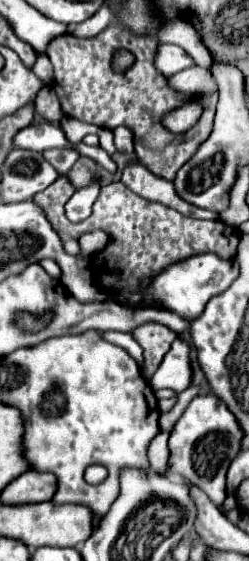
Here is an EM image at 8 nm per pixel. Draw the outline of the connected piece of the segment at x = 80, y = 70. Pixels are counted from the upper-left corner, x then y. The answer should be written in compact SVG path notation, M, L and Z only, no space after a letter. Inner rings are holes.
M112 22L96 38L82 40L70 34L58 36L58 40L54 40L54 44L50 44L50 48L46 50L46 56L54 66L54 86L66 116L74 116L76 120L90 122L108 130L114 130L118 126L132 128L137 160L156 176L164 176L166 180L173 181L178 168L186 164L196 154L200 144L210 136L218 94L206 92L198 96L204 106L204 114L190 132L172 134L162 128L162 114L181 106L184 100L188 100L188 96L184 92L172 90L168 86L168 78L156 70L154 56L158 46L160 40L156 36L138 36L130 32L122 22ZM116 50L128 50L134 56L134 64L124 72L112 70Z

